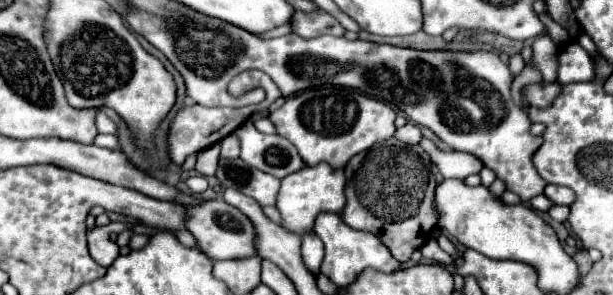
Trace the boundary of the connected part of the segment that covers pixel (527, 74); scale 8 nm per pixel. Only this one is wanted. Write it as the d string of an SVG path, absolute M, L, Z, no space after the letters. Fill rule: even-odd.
M525 66L523 71L515 78L515 81L511 87L511 96L516 105L519 105L523 109L521 103L521 88L527 84L538 83L542 80L542 75L539 71L531 69L529 66Z

